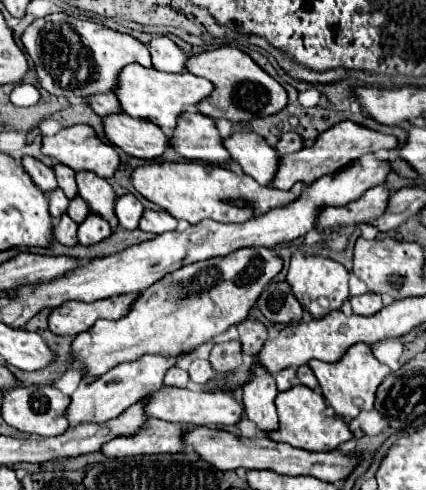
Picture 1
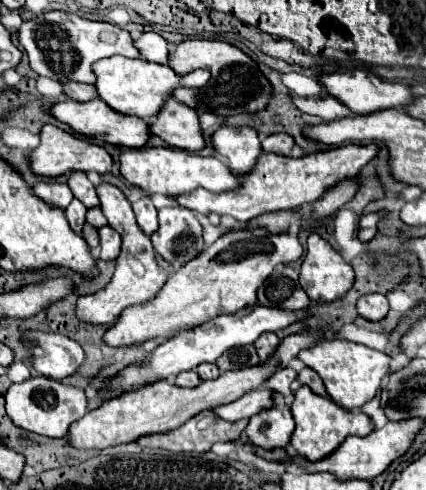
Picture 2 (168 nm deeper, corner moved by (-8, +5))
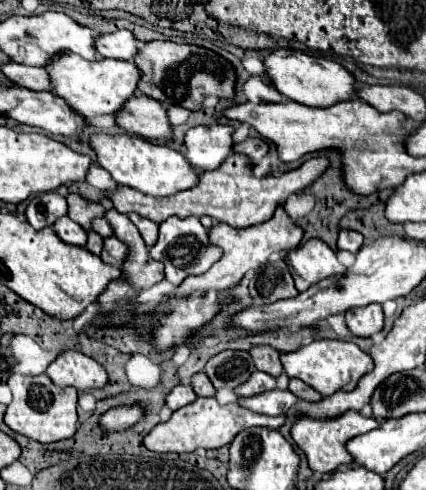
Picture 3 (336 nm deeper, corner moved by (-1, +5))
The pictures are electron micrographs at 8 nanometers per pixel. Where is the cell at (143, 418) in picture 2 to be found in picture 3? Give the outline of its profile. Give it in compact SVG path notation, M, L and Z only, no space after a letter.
M123 406L123 408L115 408L109 410L101 416L101 426L105 430L125 430L131 428L135 422L139 422L145 416L145 410L141 406Z

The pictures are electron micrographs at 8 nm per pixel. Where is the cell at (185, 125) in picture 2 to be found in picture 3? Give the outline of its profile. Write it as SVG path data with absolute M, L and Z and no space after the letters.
M133 94L117 112L115 122L125 132L141 138L171 138L171 124L167 120L161 102L145 96Z

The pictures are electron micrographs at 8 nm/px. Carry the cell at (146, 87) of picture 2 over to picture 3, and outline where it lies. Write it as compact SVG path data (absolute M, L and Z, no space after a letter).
M53 54L43 66L51 80L51 92L65 100L65 104L83 118L101 114L115 114L125 98L137 90L137 66L123 60L83 60L77 54Z

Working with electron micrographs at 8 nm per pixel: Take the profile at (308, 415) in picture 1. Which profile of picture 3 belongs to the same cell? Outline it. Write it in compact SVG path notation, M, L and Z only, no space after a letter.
M349 410L349 412L345 412L343 416L339 416L339 418L335 418L335 420L327 420L327 422L317 422L317 420L301 418L301 420L297 420L297 422L293 424L293 428L291 428L291 438L293 438L293 442L305 452L311 470L321 472L321 474L325 474L325 472L331 474L331 472L335 472L339 466L351 464L351 454L349 454L347 448L345 448L347 440L351 440L351 438L355 438L355 436L359 436L359 434L371 432L371 430L375 430L375 428L379 428L379 424L377 424L375 418L365 418L365 416L361 416L359 412Z

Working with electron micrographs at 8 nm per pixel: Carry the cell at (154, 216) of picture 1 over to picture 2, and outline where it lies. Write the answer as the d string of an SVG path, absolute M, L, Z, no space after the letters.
M184 206L160 208L158 210L158 230L152 234L154 250L166 262L182 262L196 258L204 240L200 240L200 222L196 214Z

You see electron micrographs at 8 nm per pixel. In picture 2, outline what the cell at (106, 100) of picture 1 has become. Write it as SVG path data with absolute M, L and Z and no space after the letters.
M66 82L64 84L64 92L76 100L76 102L88 102L98 98L98 90L92 84L80 84L80 82Z

